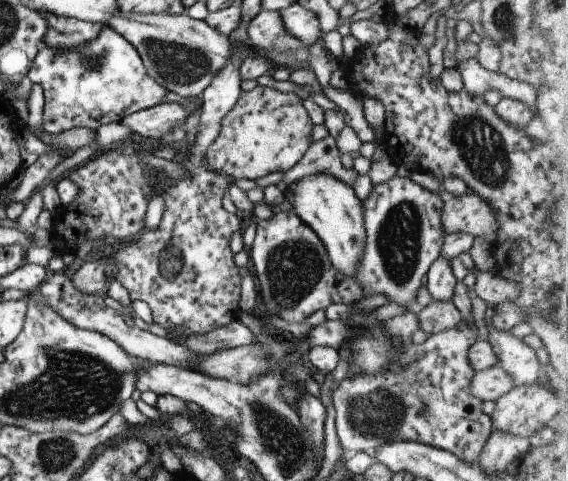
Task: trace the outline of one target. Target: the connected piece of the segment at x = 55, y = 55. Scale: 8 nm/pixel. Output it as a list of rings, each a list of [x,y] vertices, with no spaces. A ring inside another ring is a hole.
[[[106,26],[91,43],[83,44],[74,50],[54,51],[48,47],[41,47],[31,64],[28,77],[33,84],[42,87],[45,98],[43,131],[48,134],[59,134],[76,127],[86,127],[96,133],[102,125],[121,123],[122,119],[135,112],[161,104],[164,95],[168,93],[147,75],[143,61],[140,60],[135,48],[110,26]]]

